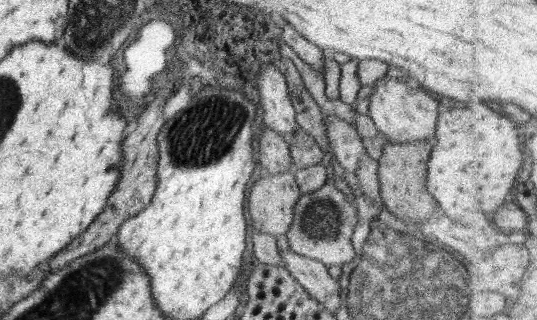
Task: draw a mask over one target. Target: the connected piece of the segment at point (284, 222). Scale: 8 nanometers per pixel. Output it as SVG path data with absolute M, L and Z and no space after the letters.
M292 168L277 175L263 174L259 180L252 184L252 188L248 192L250 194L248 196L248 212L250 212L250 218L253 220L254 233L260 231L276 238L280 234L285 234L290 228L293 221L294 207L301 196L301 190L294 173L295 169Z

